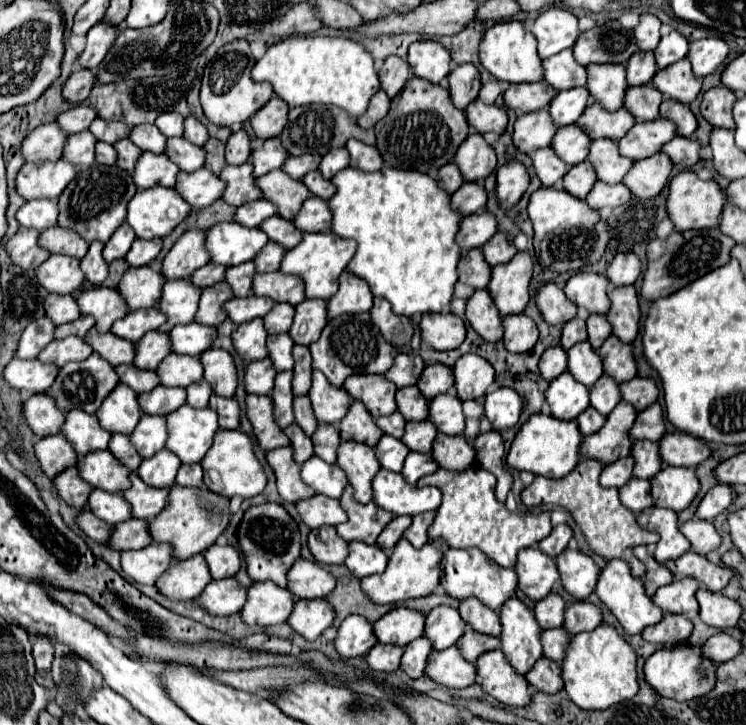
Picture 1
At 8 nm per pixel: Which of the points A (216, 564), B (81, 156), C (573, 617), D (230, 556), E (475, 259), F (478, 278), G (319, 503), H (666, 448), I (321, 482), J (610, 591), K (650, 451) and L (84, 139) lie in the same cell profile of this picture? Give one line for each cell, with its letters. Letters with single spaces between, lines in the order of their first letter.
A D
B L
C
E F
G
H
I
J
K

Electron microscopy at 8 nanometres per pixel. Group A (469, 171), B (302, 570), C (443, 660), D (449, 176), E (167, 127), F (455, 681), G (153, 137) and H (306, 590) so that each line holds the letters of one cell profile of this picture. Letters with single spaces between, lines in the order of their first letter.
A
B H
C F
D
E
G

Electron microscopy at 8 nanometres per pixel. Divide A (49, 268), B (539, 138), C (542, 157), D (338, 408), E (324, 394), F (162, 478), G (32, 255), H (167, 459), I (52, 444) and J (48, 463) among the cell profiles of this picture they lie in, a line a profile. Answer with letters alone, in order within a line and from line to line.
A
B
C
D E
F H
G
I J

